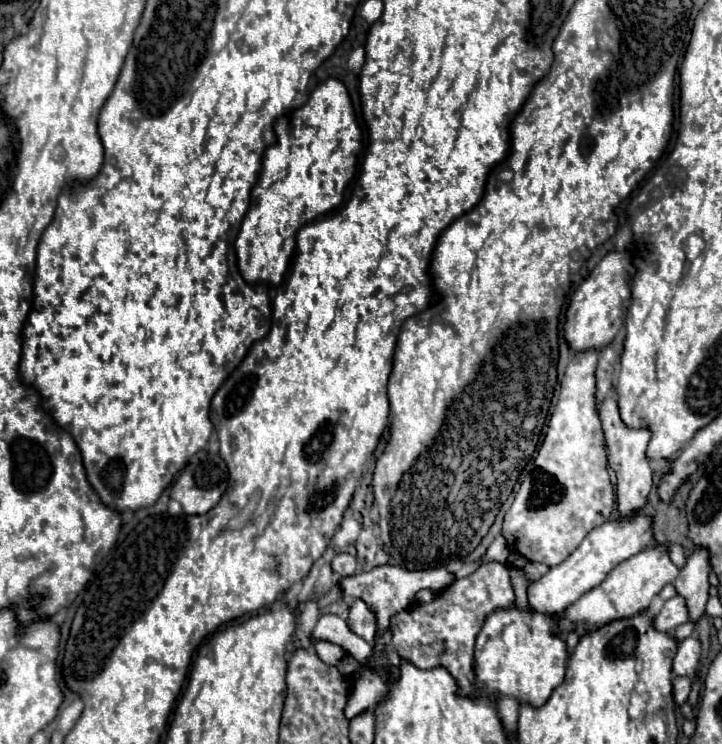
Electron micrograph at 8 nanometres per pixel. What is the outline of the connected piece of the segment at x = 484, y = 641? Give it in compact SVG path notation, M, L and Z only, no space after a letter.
M517 607L511 609L495 609L493 613L487 615L479 635L477 635L477 643L475 643L475 663L477 663L477 687L487 685L491 695L509 695L521 701L527 701L535 707L543 705L551 691L563 683L563 675L565 675L565 663L569 657L567 651L567 643L561 635L561 631L557 629L559 619L563 617L563 613L555 613L555 615L547 615L547 613L537 613L535 609L527 609L521 611Z

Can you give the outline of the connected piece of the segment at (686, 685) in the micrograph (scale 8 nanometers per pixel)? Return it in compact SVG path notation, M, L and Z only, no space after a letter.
M673 677L673 695L677 705L683 705L687 701L687 695L691 691L691 679L689 677Z

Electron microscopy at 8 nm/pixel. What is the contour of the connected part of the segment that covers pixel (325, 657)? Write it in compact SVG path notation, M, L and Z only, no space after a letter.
M313 641L313 647L315 647L319 659L327 665L339 665L339 661L345 655L339 645L333 645L333 643L327 643L327 641Z

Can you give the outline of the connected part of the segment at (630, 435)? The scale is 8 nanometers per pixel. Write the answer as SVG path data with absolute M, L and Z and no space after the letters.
M611 393L607 395L601 405L599 405L599 417L603 423L603 431L605 431L605 441L607 441L607 449L609 449L609 467L615 471L617 475L617 503L619 503L619 513L621 517L629 517L631 513L639 511L645 501L647 495L653 487L653 471L651 471L651 461L645 455L647 443L651 439L651 431L649 429L631 429L621 421L619 415L619 407L617 407L617 397Z

